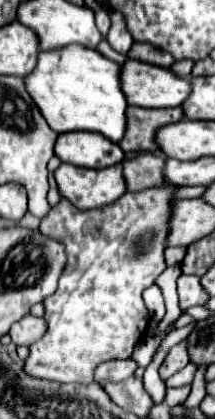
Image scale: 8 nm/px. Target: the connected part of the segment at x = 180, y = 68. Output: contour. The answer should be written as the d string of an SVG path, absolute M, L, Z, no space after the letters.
M177 61L175 65L169 67L169 71L173 71L179 77L185 77L185 79L191 77L191 69L193 69L193 61Z

